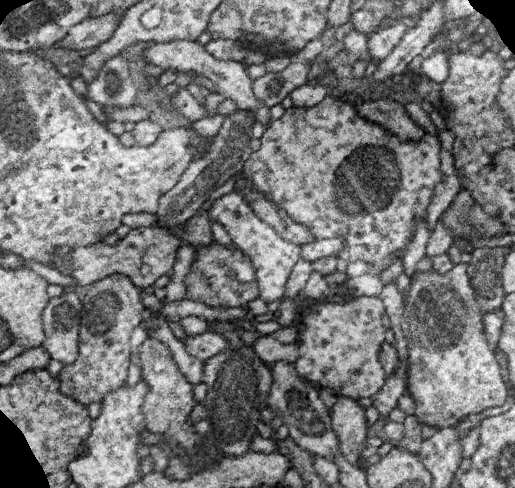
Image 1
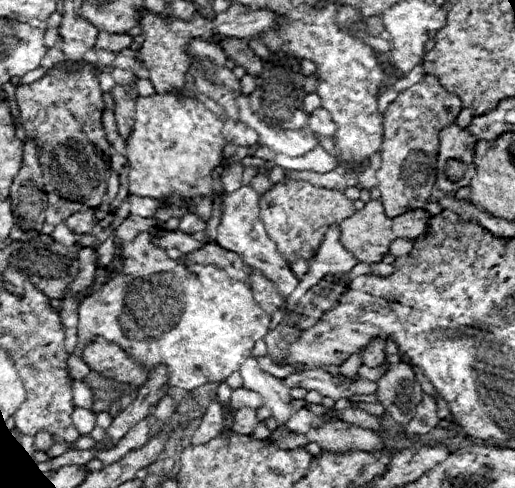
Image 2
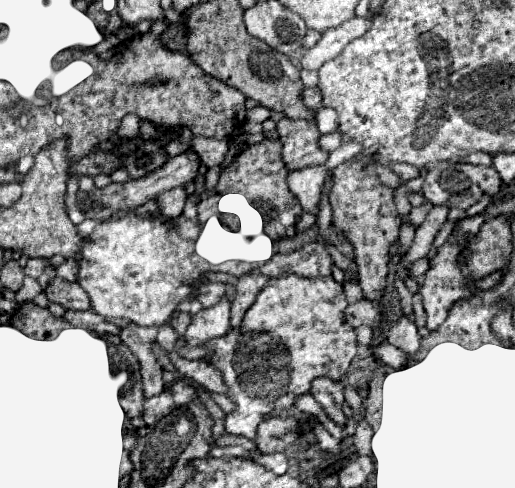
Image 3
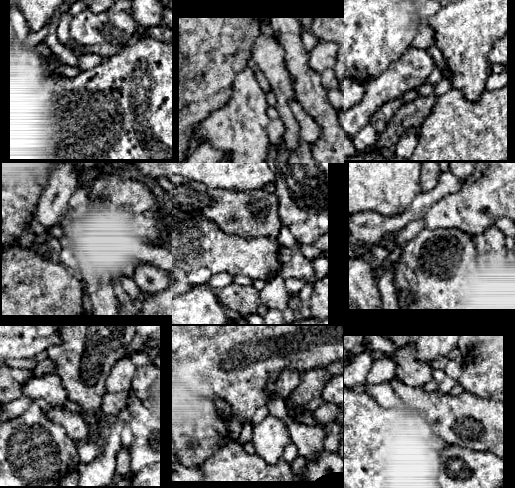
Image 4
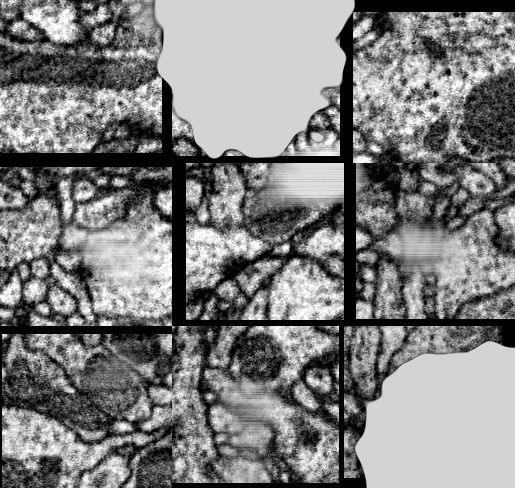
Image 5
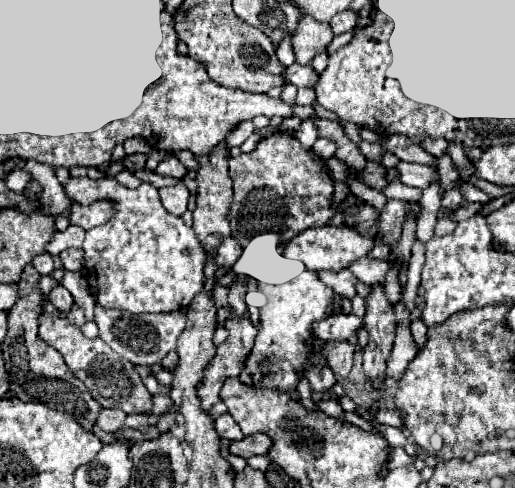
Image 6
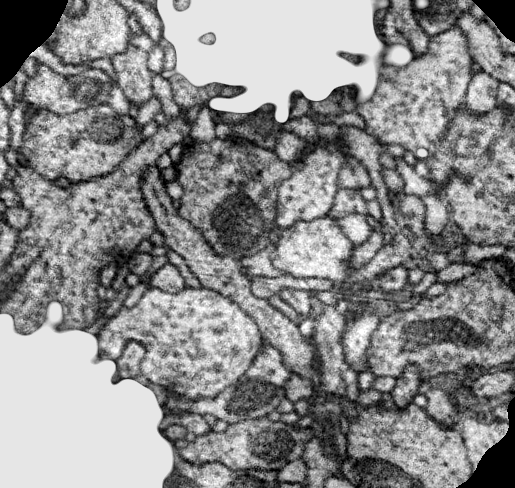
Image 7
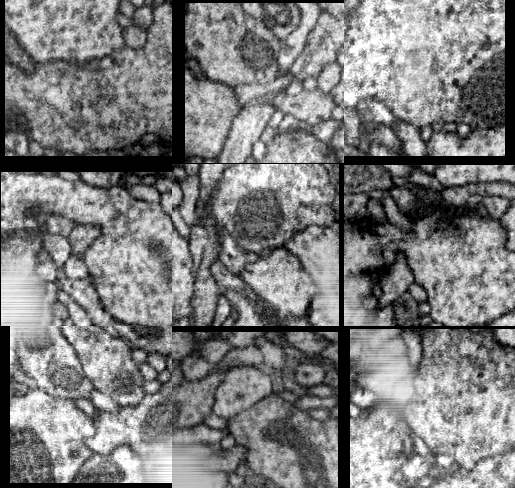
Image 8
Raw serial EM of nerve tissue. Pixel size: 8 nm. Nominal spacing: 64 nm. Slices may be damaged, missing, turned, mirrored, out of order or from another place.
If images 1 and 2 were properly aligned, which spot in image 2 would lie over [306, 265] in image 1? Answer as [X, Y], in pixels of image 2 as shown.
[209, 223]

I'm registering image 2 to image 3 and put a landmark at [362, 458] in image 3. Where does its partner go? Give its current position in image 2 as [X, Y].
[121, 439]

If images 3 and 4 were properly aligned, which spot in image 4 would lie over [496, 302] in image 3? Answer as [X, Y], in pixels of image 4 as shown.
[191, 115]

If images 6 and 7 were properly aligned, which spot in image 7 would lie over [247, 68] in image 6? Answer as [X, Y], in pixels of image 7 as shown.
[115, 140]

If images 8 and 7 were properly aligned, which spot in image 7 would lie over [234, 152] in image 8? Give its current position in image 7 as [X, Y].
[162, 212]

